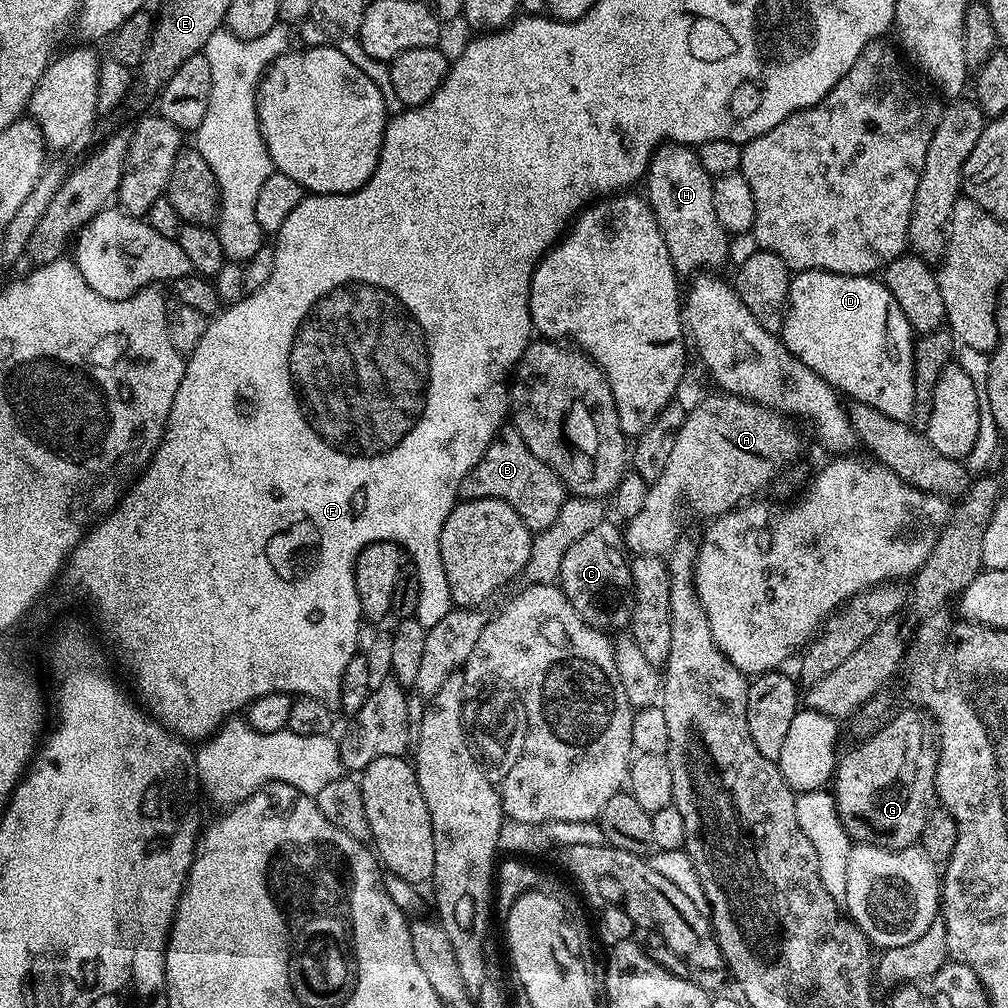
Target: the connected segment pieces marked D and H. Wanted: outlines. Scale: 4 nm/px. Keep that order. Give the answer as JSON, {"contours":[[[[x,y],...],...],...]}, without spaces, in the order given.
{"contours":[[[[837,272],[795,273],[788,291],[788,310],[784,313],[782,339],[784,345],[790,350],[790,354],[794,354],[794,358],[798,358],[806,366],[810,366],[810,370],[814,370],[814,374],[821,376],[828,385],[847,397],[849,401],[874,406],[874,410],[882,410],[882,414],[895,420],[911,421],[914,410],[914,350],[912,349],[914,333],[906,314],[902,314],[902,306],[898,306],[894,294],[890,294],[888,287],[879,279],[872,276],[843,276]]],[[[661,144],[652,153],[646,173],[646,199],[652,207],[654,218],[662,230],[666,250],[677,273],[696,274],[701,270],[720,270],[729,263],[728,242],[730,234],[714,214],[714,177],[702,170],[699,151],[686,144]]]]}

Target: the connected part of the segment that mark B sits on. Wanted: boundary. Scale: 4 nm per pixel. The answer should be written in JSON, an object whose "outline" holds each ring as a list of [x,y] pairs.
{"outline":[[[505,426],[497,432],[496,437],[486,446],[486,454],[478,458],[474,470],[462,478],[460,500],[501,500],[506,502],[522,518],[522,522],[534,534],[546,530],[556,521],[566,499],[564,483],[528,449],[522,442],[522,434],[511,426]]]}

